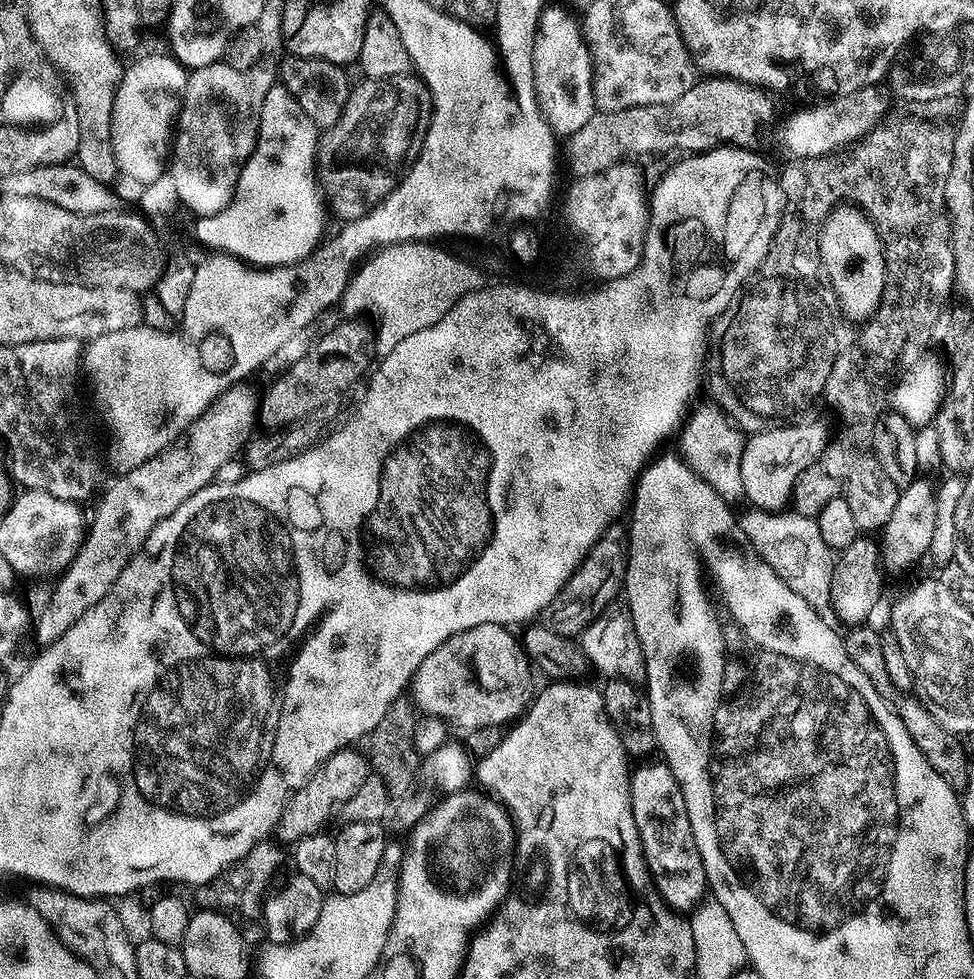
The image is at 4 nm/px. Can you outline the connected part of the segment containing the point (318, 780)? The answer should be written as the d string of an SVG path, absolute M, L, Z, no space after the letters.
M349 746L335 752L330 758L326 758L308 776L306 783L298 788L289 797L284 805L283 812L277 822L276 834L279 835L279 841L286 844L295 844L306 835L311 835L317 831L330 816L335 808L342 804L354 790L358 788L366 777L370 774L370 765L363 755L356 753L355 747Z

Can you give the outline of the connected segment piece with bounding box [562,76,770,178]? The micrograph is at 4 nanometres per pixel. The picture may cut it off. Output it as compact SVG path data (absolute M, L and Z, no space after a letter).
M723 76L697 79L678 98L675 104L647 104L626 110L613 112L597 111L582 126L582 130L574 130L574 134L567 137L562 144L562 162L573 173L573 177L592 176L595 172L609 168L632 154L642 152L660 152L663 148L672 148L677 143L686 154L699 154L717 146L750 146L754 140L760 123L768 116L769 93L753 88L751 84L743 84L741 80L730 80Z

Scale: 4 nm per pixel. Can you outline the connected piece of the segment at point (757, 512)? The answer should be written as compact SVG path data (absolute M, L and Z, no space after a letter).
M749 507L745 516L739 517L740 535L744 537L748 547L755 550L761 560L765 560L806 602L813 608L820 610L827 603L829 580L832 577L834 553L832 549L822 542L822 533L818 530L815 519L803 516L794 510L781 510L779 512L766 512L763 508Z

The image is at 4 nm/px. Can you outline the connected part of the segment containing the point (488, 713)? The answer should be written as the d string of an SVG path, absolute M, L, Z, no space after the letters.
M483 624L454 634L446 642L439 644L425 660L421 660L410 677L411 703L423 715L436 716L453 729L473 730L494 725L502 726L506 724L506 720L513 721L528 706L533 695L534 668L524 652L523 643L517 637L515 640L508 632L511 631L502 624Z

